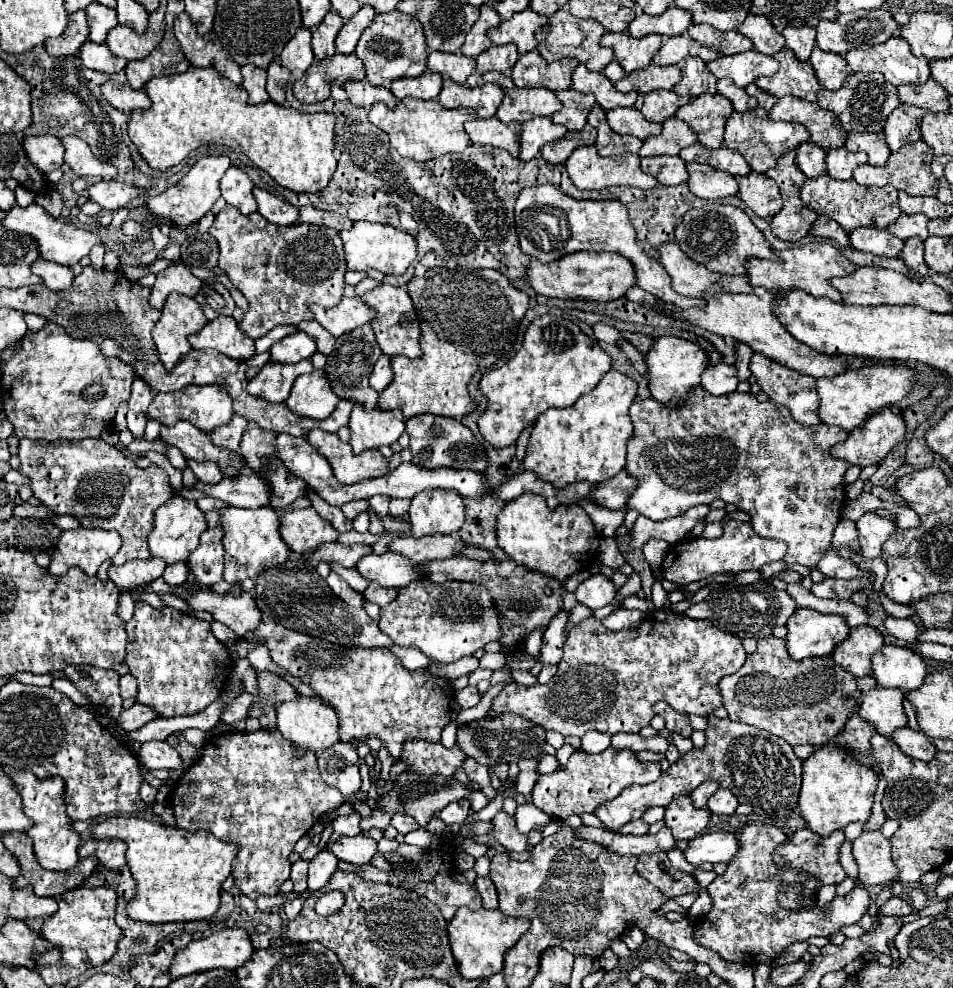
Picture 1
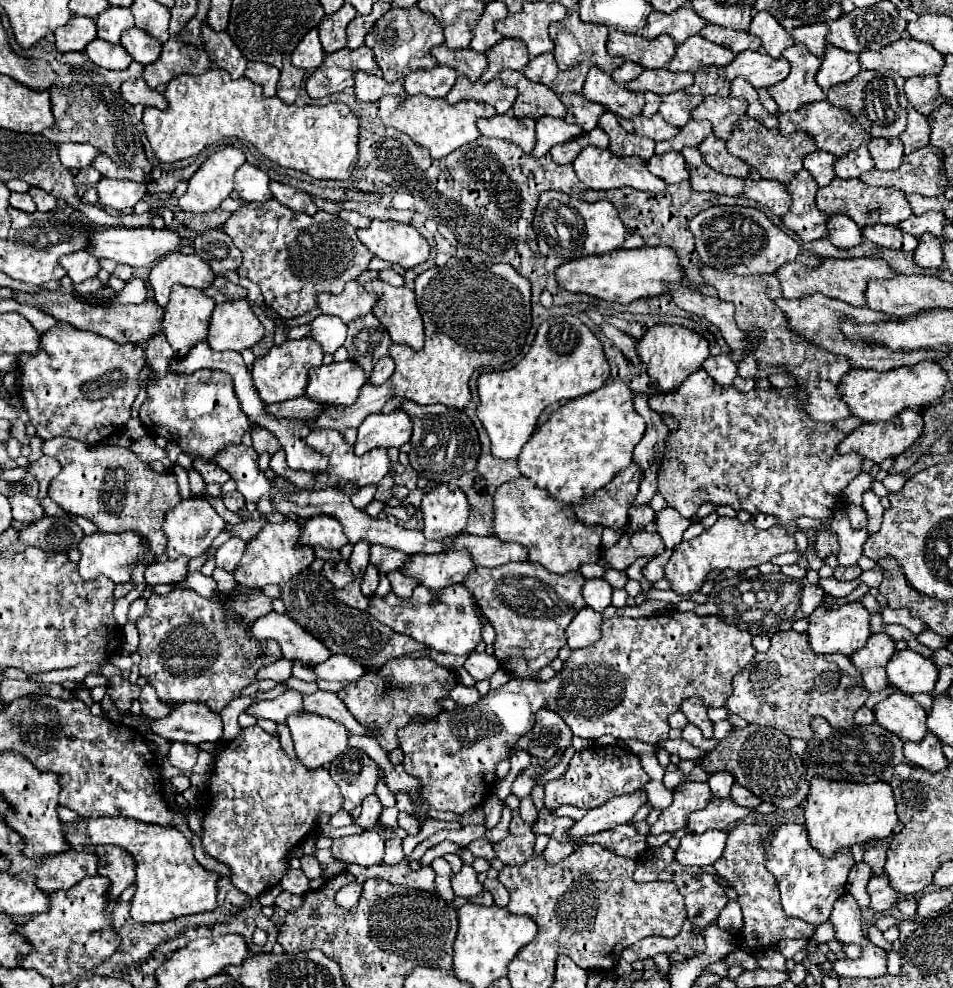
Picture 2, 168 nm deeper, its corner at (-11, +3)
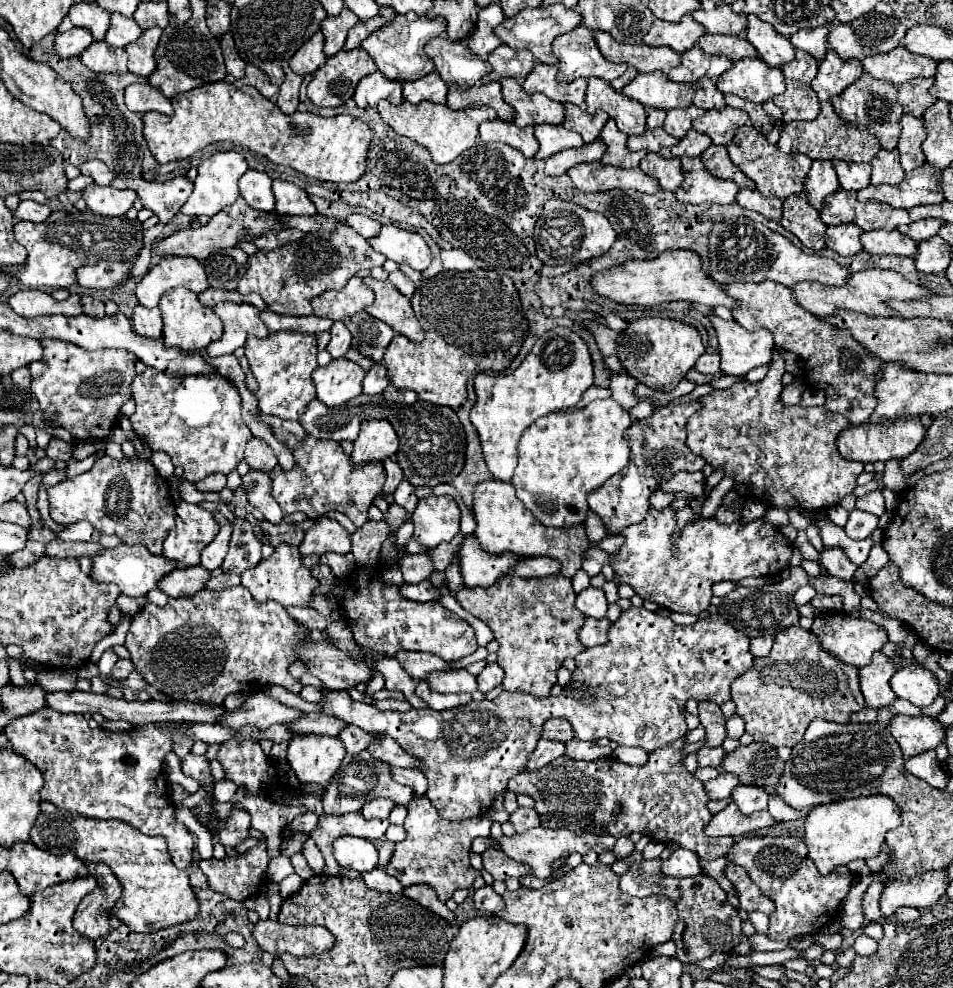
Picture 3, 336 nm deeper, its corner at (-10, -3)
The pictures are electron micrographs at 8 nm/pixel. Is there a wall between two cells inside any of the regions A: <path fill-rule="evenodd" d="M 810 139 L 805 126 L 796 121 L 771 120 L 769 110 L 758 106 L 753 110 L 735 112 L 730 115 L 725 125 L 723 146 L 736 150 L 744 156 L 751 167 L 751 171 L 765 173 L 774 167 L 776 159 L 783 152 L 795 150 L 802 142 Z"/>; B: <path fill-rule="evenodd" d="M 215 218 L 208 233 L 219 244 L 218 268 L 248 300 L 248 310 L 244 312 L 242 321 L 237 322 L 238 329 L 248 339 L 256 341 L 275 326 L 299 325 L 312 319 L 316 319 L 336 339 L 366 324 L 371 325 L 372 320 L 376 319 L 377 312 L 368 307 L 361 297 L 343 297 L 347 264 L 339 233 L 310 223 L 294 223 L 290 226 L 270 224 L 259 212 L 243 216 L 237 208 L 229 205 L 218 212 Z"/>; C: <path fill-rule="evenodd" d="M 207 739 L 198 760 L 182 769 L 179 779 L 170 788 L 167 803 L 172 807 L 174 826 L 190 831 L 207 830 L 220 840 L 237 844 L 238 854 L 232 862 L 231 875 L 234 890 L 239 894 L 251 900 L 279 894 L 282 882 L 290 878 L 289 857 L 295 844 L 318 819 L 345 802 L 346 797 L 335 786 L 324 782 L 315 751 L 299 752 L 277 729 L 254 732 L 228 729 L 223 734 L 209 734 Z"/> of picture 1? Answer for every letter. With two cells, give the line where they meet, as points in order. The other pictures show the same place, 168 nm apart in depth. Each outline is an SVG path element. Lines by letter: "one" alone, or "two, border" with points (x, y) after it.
A: one
B: two, border (343, 297), (333, 306), (320, 306), (314, 303), (309, 308), (314, 318)
C: one

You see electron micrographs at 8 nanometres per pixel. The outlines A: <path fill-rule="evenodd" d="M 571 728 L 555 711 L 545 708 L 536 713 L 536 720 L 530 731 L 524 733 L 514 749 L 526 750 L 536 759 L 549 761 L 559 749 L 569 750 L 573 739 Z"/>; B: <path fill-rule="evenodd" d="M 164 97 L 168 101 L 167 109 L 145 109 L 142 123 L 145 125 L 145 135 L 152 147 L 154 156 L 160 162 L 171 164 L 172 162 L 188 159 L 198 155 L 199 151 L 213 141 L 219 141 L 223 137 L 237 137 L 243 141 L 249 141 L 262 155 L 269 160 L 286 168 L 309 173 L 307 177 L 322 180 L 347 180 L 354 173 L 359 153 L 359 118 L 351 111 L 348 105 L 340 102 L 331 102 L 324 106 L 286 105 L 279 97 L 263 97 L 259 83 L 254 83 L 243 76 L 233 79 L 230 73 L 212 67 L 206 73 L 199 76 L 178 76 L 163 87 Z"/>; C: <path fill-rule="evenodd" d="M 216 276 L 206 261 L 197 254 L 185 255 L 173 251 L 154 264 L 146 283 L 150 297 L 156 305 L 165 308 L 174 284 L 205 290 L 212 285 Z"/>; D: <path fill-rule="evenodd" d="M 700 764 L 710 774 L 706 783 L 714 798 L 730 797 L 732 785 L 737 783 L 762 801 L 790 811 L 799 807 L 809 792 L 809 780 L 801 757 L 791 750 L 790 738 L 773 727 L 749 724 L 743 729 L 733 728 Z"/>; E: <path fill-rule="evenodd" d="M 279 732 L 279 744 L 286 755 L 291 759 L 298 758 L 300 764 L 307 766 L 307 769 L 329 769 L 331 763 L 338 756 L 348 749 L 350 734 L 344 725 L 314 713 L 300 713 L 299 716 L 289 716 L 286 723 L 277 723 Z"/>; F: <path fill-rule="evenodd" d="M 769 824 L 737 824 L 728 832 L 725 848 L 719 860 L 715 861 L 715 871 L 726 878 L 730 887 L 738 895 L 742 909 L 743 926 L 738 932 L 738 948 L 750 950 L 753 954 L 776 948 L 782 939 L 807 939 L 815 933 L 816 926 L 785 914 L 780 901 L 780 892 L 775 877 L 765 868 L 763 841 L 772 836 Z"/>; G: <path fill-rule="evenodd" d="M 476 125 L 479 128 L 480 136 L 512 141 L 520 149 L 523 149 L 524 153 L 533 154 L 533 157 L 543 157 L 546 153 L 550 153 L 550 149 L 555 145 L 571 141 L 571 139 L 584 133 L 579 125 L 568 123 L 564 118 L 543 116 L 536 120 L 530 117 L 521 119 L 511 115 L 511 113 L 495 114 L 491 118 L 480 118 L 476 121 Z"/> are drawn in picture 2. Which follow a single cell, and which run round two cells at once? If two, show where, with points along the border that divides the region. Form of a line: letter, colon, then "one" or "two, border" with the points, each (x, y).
A: one
B: one
C: one
D: two, border (710, 774), (717, 770), (728, 770), (736, 782)
E: two, border (286, 722), (291, 740), (297, 757)
F: one
G: two, border (536, 120), (536, 140), (531, 151), (532, 153)

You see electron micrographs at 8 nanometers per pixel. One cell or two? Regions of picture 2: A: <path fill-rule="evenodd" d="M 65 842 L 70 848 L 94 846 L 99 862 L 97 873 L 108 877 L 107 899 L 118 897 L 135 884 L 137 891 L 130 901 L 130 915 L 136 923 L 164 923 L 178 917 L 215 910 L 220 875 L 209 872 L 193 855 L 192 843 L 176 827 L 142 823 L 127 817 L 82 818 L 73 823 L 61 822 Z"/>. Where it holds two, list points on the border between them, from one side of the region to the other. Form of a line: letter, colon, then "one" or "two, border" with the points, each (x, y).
A: two, border (95, 847), (101, 844), (113, 844), (122, 848), (134, 862), (134, 882)

